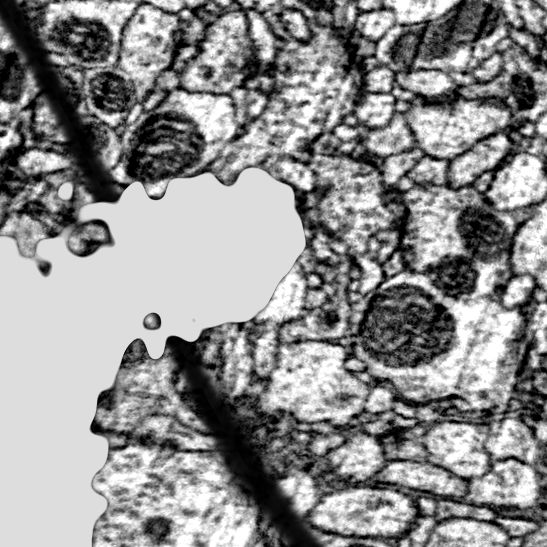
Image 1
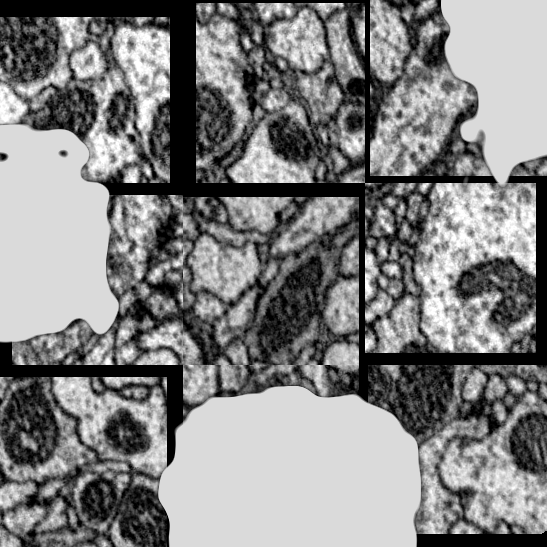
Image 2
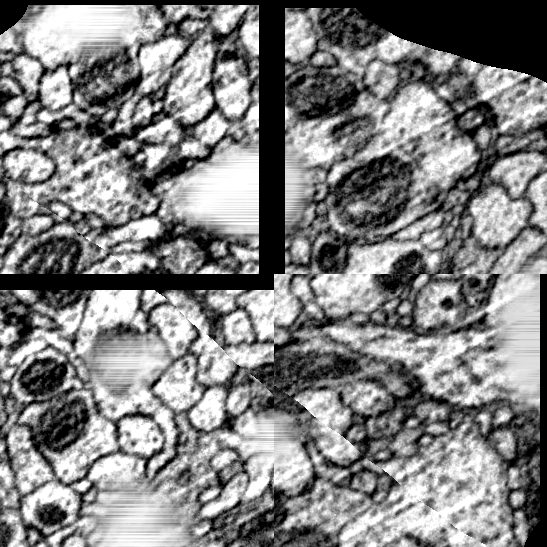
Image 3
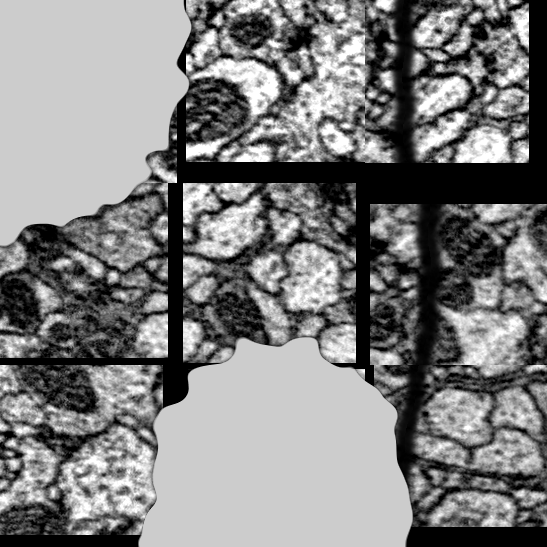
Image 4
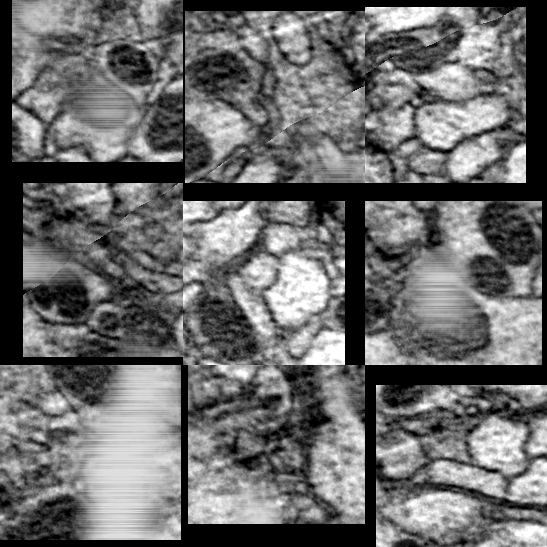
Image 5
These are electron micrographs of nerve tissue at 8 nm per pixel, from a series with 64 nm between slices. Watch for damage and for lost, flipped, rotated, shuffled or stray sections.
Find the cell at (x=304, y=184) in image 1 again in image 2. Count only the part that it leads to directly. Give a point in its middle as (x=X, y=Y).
(x=141, y=433)

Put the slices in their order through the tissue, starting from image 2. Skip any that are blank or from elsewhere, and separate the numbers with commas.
2, 3, 5, 4, 1

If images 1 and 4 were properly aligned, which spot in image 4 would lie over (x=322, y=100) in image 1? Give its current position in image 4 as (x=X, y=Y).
(x=355, y=72)

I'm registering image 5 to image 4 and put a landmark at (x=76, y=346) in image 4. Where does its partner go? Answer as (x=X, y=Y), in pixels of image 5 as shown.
(x=123, y=335)

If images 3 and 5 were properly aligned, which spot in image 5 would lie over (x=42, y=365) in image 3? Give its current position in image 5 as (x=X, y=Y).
(x=140, y=61)

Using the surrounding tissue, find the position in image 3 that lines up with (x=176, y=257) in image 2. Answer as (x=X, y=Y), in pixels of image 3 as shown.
(x=232, y=242)

